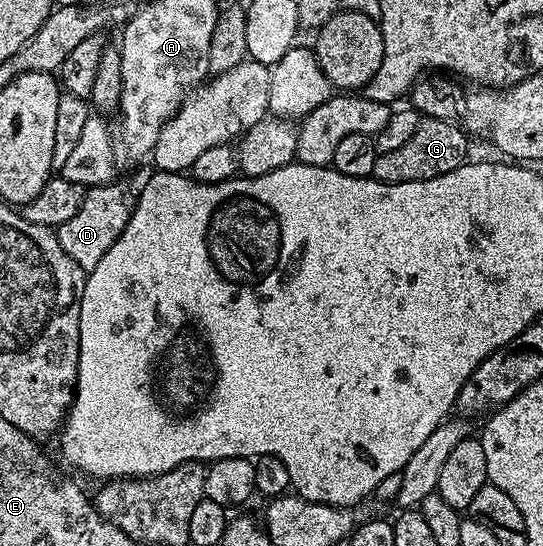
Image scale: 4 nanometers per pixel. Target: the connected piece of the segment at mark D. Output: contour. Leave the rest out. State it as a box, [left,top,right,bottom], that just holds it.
[55,182,135,269]

